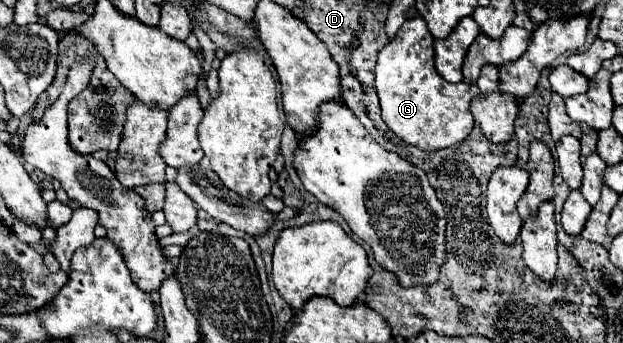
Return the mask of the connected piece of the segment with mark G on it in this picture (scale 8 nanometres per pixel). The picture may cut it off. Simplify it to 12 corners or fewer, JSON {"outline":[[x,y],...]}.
{"outline":[[407,20],[379,52],[383,122],[421,150],[473,130],[475,84],[435,70],[433,36]]}

